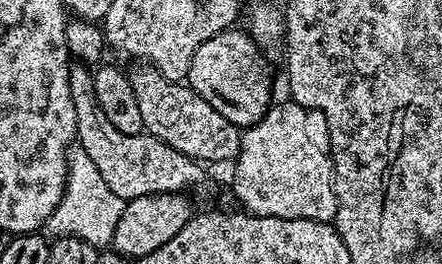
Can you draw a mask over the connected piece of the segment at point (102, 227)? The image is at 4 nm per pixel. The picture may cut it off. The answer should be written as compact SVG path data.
M80 148L74 149L70 153L64 194L55 212L46 222L46 231L49 230L52 237L74 237L87 240L98 248L108 247L113 241L115 226L122 216L124 203L123 198L116 196L115 192L103 183L103 178L91 158Z

